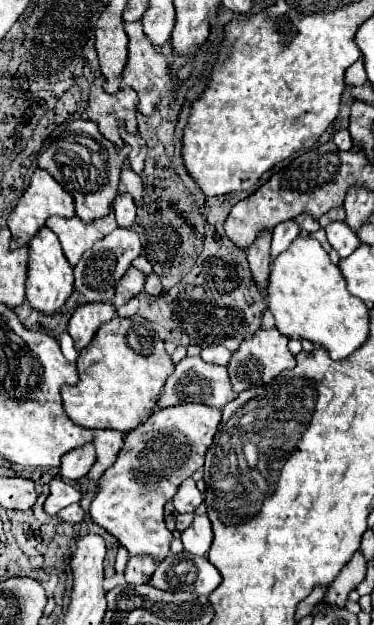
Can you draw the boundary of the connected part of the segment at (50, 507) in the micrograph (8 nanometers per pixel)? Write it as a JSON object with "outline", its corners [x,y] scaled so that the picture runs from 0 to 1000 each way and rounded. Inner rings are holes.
{"outline":[[[142,766],[131,773],[131,782],[136,782],[131,795],[115,808],[126,824],[152,824],[168,811],[179,811],[190,805],[211,805],[211,798],[217,798],[217,789],[190,773],[174,773],[168,766]]]}

